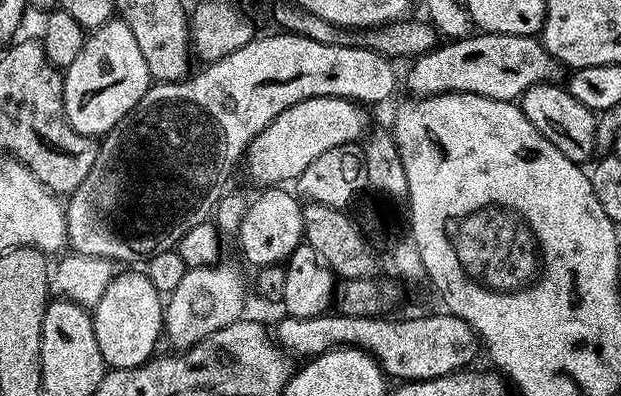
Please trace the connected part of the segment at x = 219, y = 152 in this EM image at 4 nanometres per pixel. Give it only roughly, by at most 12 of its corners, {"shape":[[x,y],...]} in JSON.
{"shape":[[287,30],[156,82],[67,201],[72,252],[175,249],[252,139],[396,72]]}

